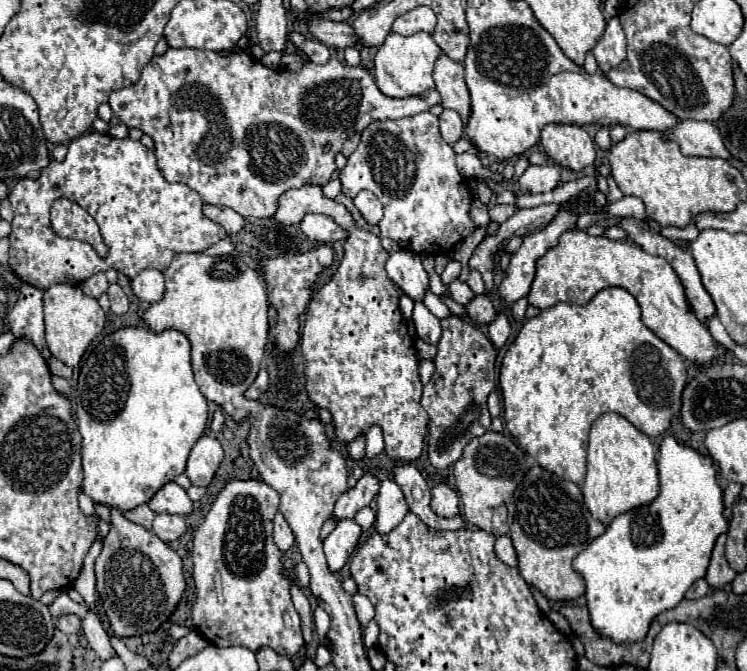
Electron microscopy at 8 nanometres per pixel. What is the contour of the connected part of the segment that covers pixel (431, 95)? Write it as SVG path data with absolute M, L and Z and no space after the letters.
M167 49L165 55L153 57L145 65L145 69L141 71L141 77L139 77L139 81L135 85L129 85L129 87L123 87L119 91L113 91L111 99L109 99L109 105L111 105L113 113L121 119L121 123L125 123L127 127L141 129L145 135L149 135L155 141L157 163L159 163L159 169L161 169L163 177L167 181L185 183L187 187L197 191L205 203L231 207L243 217L271 217L275 213L275 207L277 207L277 197L281 193L285 193L287 189L303 187L303 185L319 185L319 187L323 187L325 183L329 183L329 179L331 179L331 175L335 171L335 155L341 151L341 145L345 143L347 137L351 137L355 133L361 133L369 123L385 121L385 119L411 117L411 115L429 111L433 105L439 105L439 103L441 103L439 91L431 91L431 89L427 89L421 95L405 97L405 99L385 97L377 89L375 79L367 69L349 67L349 65L337 61L337 57L331 57L325 65L317 65L317 63L307 61L299 71L289 71L289 69L277 71L277 69L263 67L255 57L251 57L247 53L215 53L215 51L203 51L203 49Z

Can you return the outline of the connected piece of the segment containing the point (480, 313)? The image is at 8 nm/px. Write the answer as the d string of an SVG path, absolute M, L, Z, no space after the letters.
M477 295L477 297L473 297L473 299L465 305L465 309L467 309L467 317L469 317L473 323L477 323L477 325L491 323L491 321L495 319L495 315L497 315L497 311L495 311L493 303L487 299L487 295Z

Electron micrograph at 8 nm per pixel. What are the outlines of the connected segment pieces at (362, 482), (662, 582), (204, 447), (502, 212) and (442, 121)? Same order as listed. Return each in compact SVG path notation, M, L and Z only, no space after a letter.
M363 473L363 477L357 481L357 485L349 491L345 491L335 505L333 517L335 519L353 519L357 509L367 507L373 497L379 491L379 479L373 473Z
M667 435L659 445L657 465L659 495L649 505L641 505L637 509L617 515L607 525L607 531L601 537L593 539L573 559L573 569L585 577L585 597L593 627L617 643L643 641L651 621L659 613L679 605L685 591L697 579L705 577L715 541L729 529L729 519L723 515L723 489L717 481L719 469L711 457L705 457L687 445L681 445L675 437Z
M203 435L203 437L199 437L199 441L193 445L193 449L189 453L185 473L193 485L207 487L211 483L213 475L217 473L221 461L223 461L221 443L211 435Z
M495 205L489 213L491 213L491 221L503 223L503 221L507 221L515 211L517 211L517 209L515 209L513 205Z
M443 109L443 113L439 115L439 129L443 139L453 145L457 139L463 137L463 121L459 117L457 111L453 109Z

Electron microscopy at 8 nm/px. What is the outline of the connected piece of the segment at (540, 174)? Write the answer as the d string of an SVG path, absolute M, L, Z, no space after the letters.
M547 163L545 167L529 165L527 171L519 177L519 187L523 193L549 193L559 185L561 167Z

